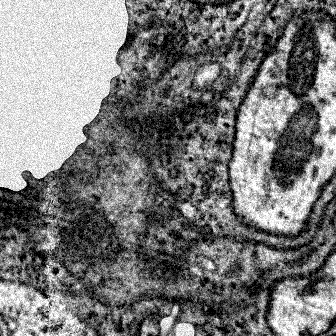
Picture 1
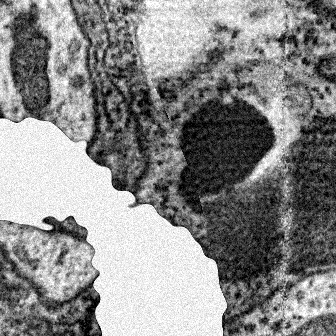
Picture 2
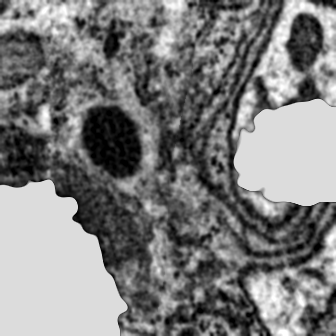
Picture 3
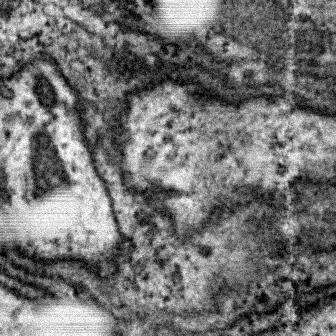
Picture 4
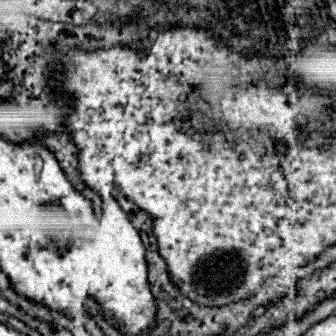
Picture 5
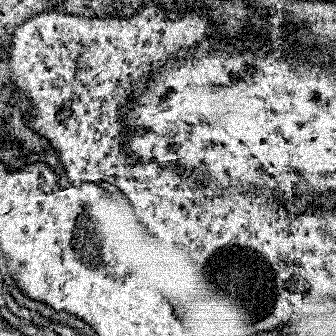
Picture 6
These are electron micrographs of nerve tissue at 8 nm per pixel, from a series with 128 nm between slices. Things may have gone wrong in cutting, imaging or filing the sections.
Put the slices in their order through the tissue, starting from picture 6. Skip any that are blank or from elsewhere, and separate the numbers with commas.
6, 5, 4, 1, 3, 2

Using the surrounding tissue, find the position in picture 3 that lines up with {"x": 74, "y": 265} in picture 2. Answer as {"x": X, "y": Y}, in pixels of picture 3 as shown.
{"x": 263, "y": 271}

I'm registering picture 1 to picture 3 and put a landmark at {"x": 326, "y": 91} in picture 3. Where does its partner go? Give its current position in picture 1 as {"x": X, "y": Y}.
{"x": 328, "y": 76}

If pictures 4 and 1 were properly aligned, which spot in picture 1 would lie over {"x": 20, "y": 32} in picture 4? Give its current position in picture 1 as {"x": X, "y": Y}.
{"x": 321, "y": 26}

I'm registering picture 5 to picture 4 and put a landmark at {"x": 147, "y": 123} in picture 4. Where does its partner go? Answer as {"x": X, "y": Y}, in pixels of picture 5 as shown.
{"x": 153, "y": 107}

